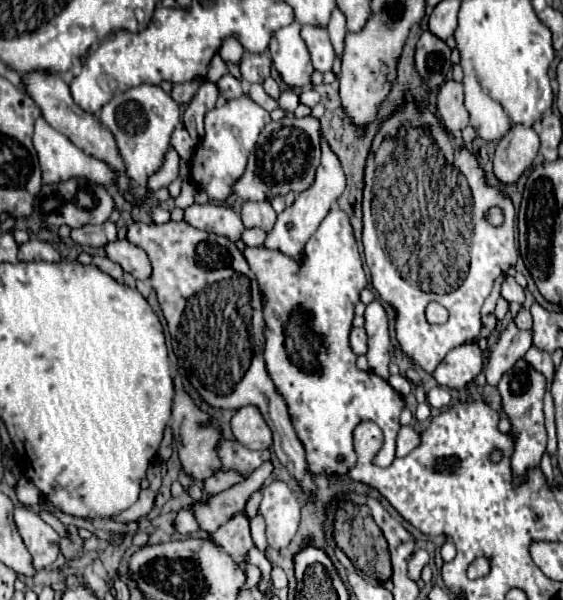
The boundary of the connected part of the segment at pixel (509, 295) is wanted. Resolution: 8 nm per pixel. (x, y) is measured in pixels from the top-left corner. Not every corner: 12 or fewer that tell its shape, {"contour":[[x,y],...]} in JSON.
{"contour":[[511,275],[503,279],[501,297],[523,303],[523,289]]}

